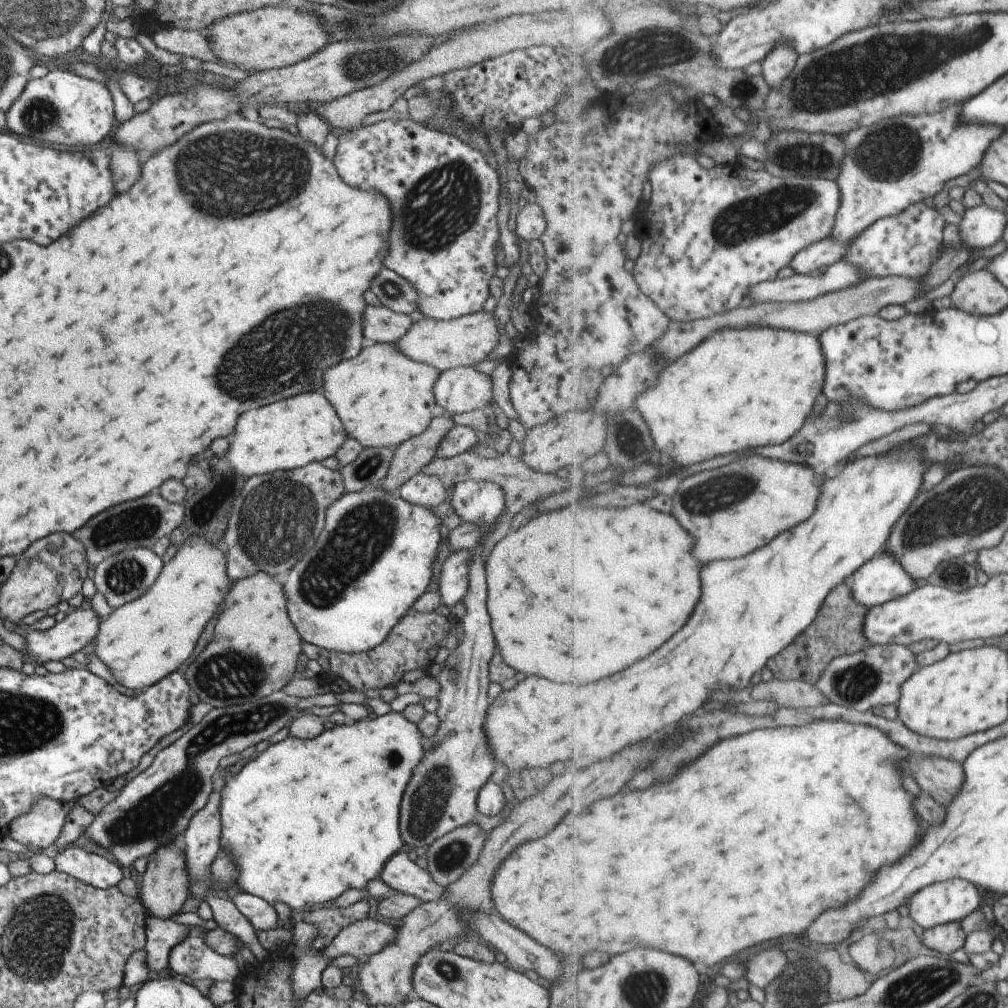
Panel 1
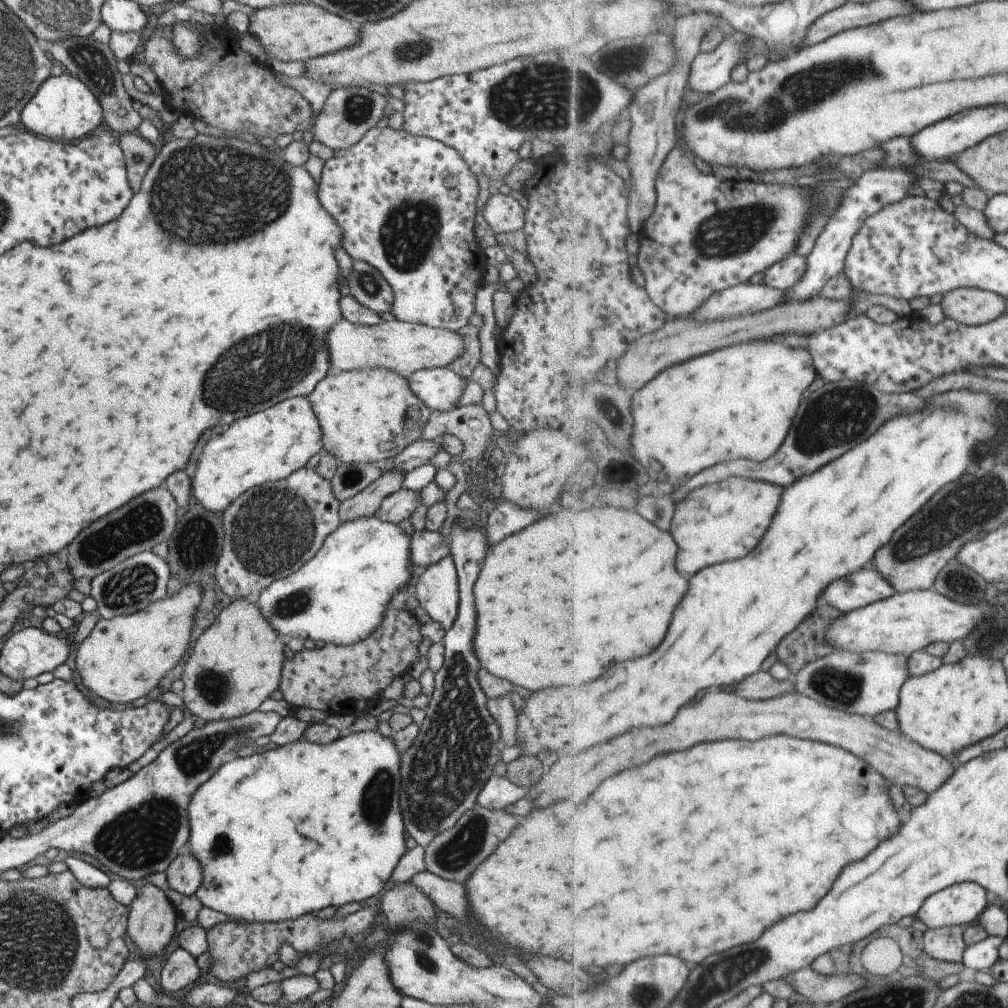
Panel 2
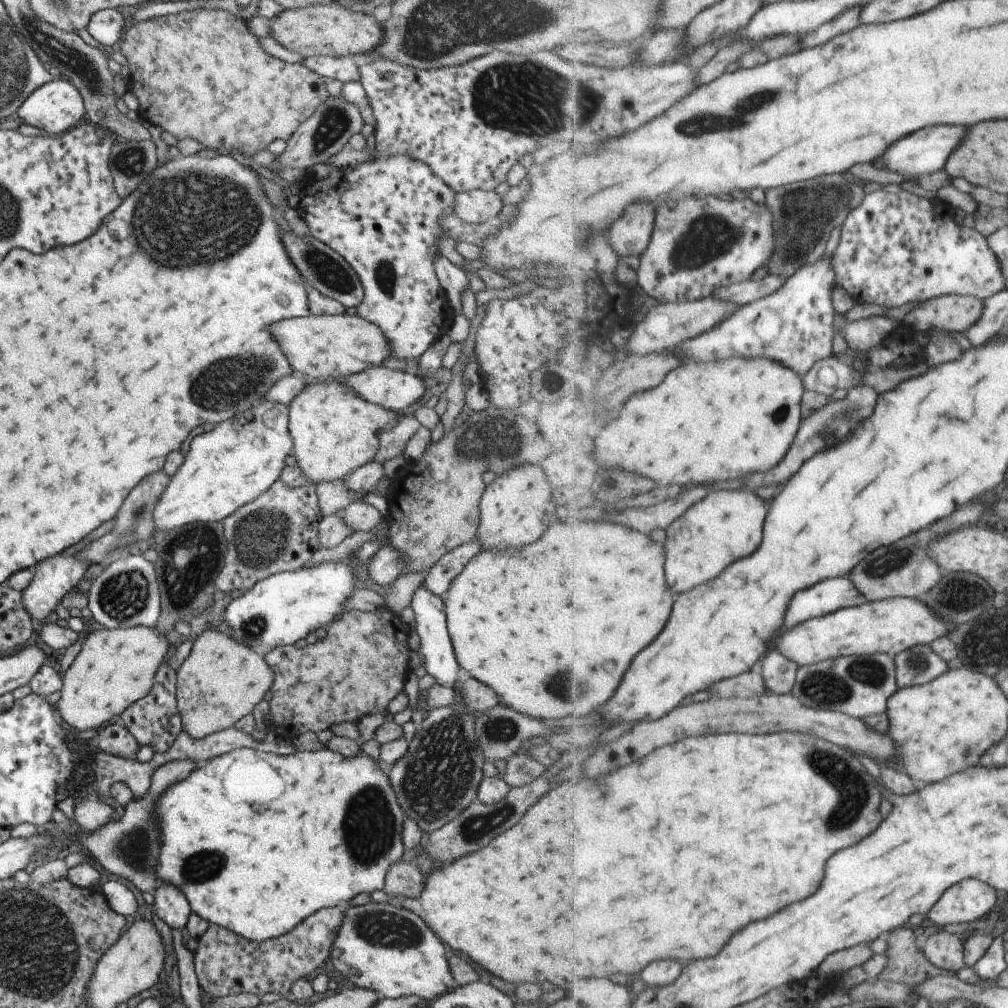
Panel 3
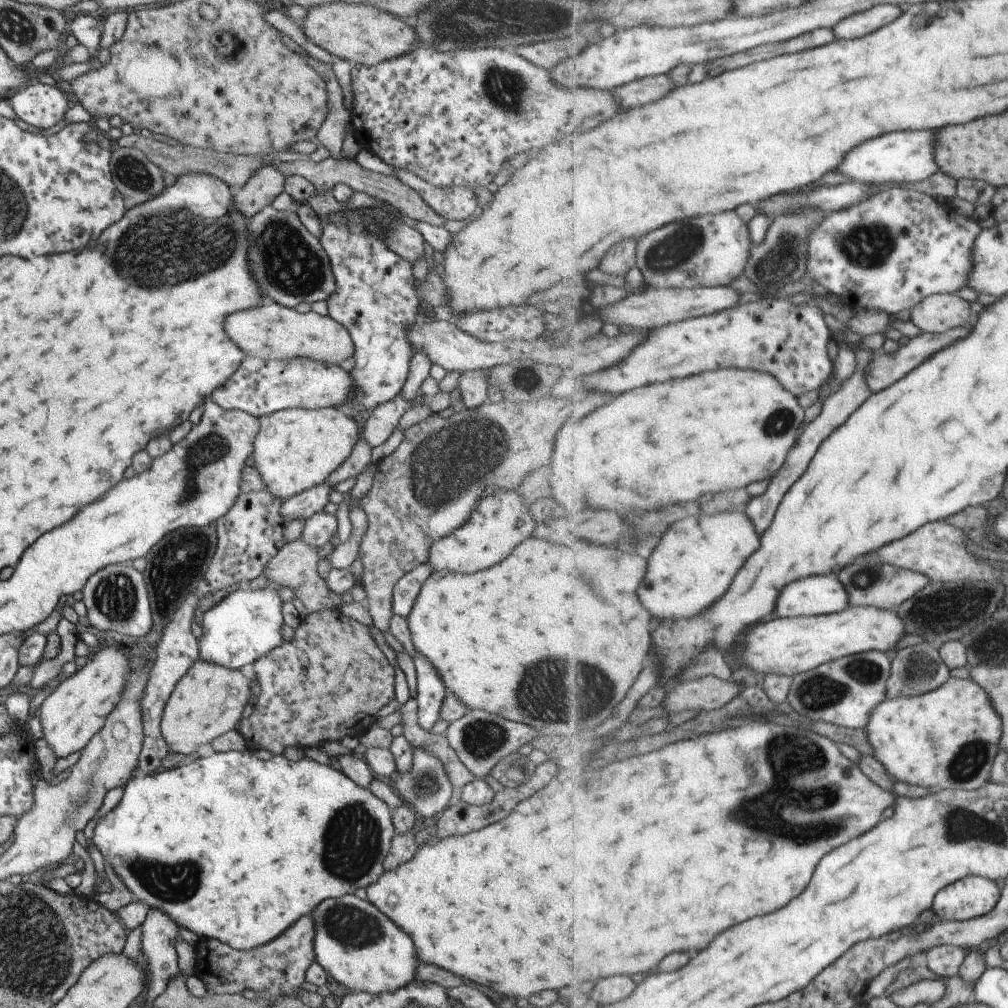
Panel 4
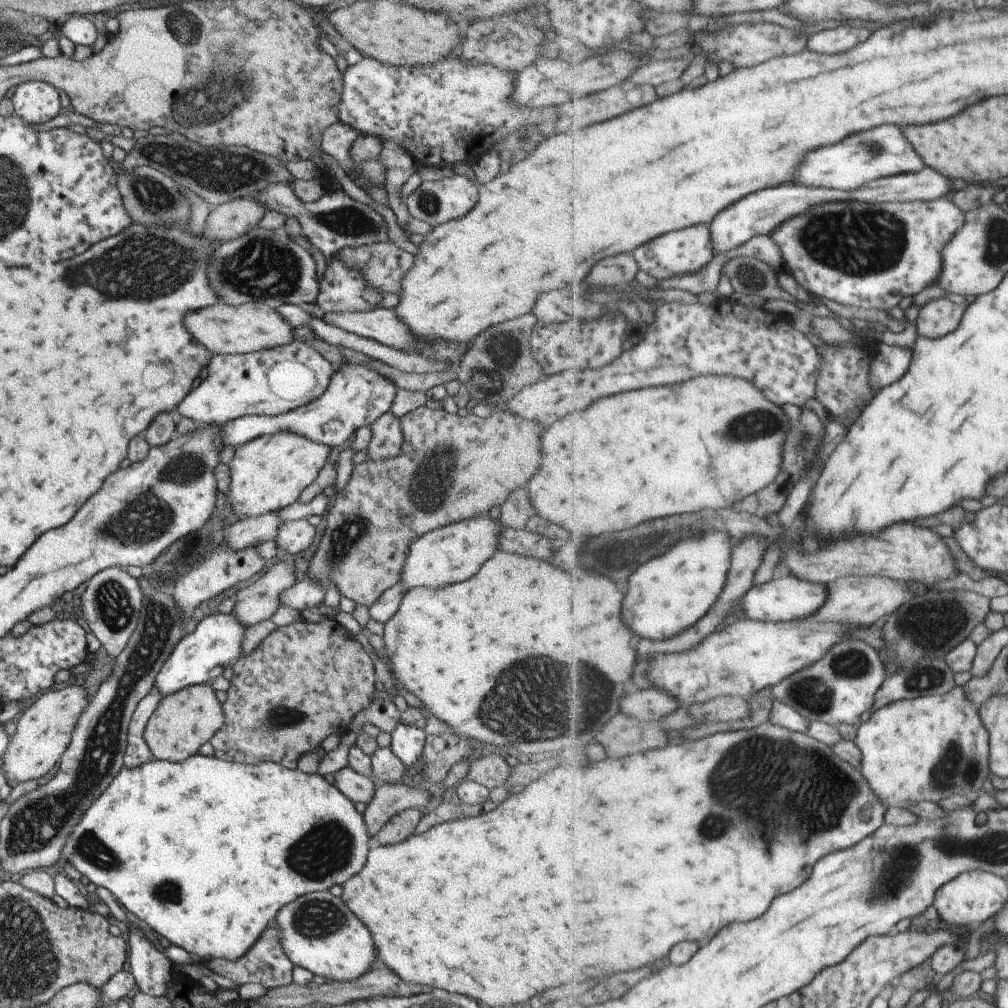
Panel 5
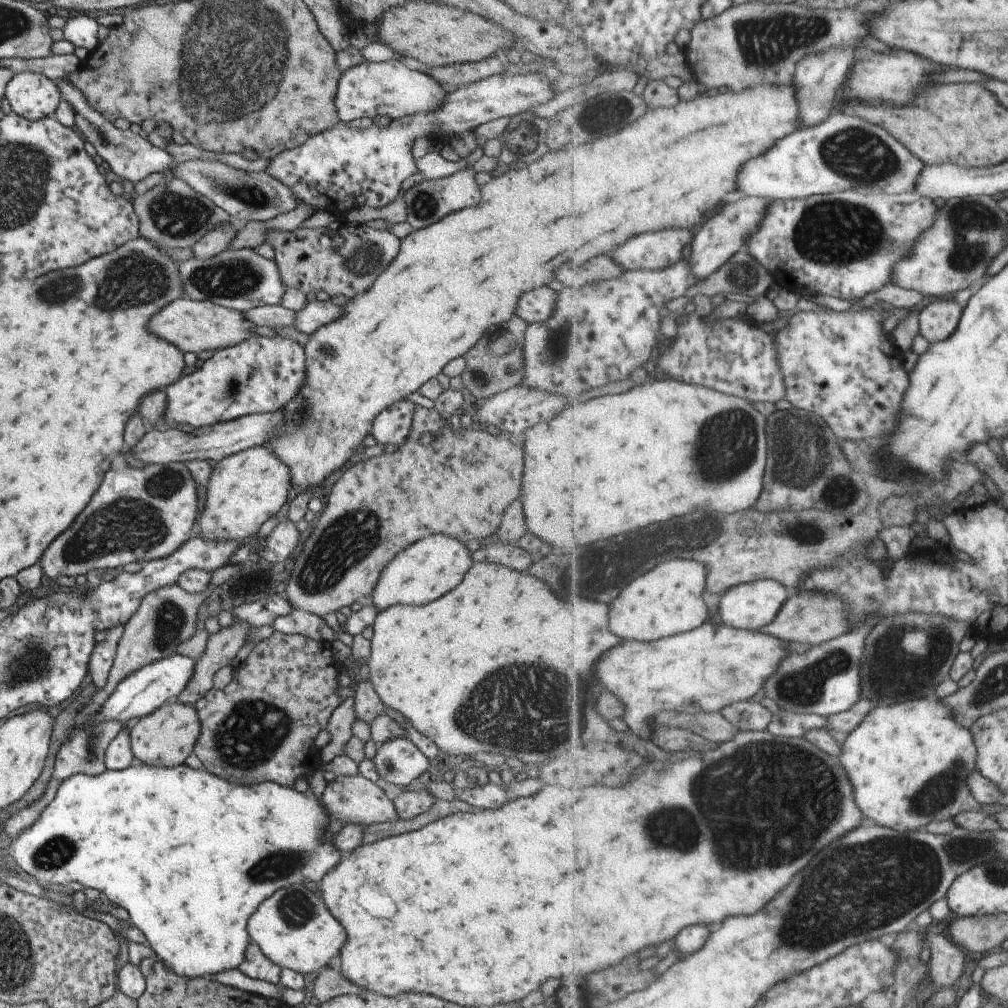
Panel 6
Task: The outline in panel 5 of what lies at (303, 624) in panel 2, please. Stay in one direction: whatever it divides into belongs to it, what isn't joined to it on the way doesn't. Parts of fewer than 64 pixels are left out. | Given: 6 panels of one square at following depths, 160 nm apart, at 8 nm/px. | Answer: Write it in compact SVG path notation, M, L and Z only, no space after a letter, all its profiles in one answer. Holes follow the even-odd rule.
M217 612L197 621L195 629L190 634L183 634L176 642L169 658L155 675L154 685L162 694L162 698L186 686L210 682L222 674L225 666L233 667L241 654L241 642L245 638L247 627L233 613Z

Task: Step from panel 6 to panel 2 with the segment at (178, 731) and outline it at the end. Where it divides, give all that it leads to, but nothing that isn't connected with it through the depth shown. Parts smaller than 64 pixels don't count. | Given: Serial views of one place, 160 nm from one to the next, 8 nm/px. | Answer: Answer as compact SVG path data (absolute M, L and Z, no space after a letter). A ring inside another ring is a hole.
M235 599L235 602L231 602L219 612L215 622L197 638L191 654L187 656L180 677L183 682L181 698L187 712L195 715L199 723L206 723L230 719L254 711L263 700L269 698L271 692L278 688L280 672L285 660L283 648L285 642L270 627L258 606L246 599Z

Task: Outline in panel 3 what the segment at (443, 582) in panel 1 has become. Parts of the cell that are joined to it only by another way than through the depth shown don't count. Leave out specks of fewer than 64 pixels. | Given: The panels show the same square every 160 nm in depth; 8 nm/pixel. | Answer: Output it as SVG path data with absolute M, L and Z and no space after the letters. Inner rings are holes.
M423 583L415 588L411 597L411 610L415 619L414 630L419 636L418 654L422 656L426 674L435 678L434 684L453 688L459 684L462 672L456 663L456 658L452 649L450 636L446 629L446 610L443 595L433 594Z

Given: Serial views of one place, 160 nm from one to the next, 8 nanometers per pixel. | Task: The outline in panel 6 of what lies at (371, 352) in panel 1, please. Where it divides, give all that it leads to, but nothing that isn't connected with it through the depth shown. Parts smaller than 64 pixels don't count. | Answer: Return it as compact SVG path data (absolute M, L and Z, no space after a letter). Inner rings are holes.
M259 445L216 461L206 484L205 504L195 520L193 535L209 540L244 542L288 501L293 488L287 466L267 447Z

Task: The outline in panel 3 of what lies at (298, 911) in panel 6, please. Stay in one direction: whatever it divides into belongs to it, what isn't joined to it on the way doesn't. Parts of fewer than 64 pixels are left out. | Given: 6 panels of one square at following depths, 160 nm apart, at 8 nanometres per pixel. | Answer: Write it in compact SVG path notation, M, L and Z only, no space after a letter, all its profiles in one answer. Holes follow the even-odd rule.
M373 902L358 907L344 904L341 908L344 918L329 957L333 968L353 986L374 990L380 998L415 995L425 1000L459 986L451 978L443 946L411 911L395 904Z

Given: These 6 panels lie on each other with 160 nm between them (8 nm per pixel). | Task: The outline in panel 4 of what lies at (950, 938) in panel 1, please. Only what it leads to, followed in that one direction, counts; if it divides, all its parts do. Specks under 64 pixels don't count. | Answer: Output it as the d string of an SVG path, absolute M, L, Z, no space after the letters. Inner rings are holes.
M955 945L934 946L926 952L927 967L939 976L955 976L959 974L969 951Z

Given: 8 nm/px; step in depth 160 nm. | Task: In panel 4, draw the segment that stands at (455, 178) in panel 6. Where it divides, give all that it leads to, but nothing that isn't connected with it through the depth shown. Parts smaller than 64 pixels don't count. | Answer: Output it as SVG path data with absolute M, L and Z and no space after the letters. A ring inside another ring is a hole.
M395 169L393 177L418 192L422 201L445 220L463 220L463 218L471 216L471 212L477 208L477 198L469 187L461 185L452 187L433 186L403 169Z

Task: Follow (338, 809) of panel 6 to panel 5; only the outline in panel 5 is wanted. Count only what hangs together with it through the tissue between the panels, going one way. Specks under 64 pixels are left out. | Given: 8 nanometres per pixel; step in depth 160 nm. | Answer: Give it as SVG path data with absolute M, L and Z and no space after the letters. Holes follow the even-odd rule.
M344 766L333 773L335 786L342 792L353 804L365 802L366 804L373 796L376 781L363 774L355 772L351 767Z

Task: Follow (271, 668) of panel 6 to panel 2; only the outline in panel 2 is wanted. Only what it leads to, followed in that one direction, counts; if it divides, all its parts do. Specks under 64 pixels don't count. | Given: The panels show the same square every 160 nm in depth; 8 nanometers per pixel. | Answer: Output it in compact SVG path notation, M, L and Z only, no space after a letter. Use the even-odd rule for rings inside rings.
M389 606L384 612L382 623L367 639L352 645L325 643L319 649L302 649L294 654L292 660L285 659L277 689L293 710L299 707L325 710L341 700L337 698L337 694L333 694L333 688L349 686L349 678L355 676L355 688L351 690L351 706L353 710L366 710L395 676L409 672L412 664L419 658L417 645L422 638L420 626L409 611Z

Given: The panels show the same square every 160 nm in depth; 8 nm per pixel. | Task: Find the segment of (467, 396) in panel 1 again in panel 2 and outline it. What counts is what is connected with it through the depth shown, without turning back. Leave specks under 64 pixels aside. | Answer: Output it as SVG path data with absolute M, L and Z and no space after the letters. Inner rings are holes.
M447 367L421 369L405 377L410 389L426 407L433 411L451 412L459 405L467 378L457 375Z

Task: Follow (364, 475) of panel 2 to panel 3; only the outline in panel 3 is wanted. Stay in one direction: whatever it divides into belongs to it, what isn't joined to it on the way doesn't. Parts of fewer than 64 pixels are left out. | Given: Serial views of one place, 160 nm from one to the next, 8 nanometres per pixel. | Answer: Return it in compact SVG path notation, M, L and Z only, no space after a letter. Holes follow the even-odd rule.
M343 479L323 481L315 485L318 496L318 507L323 517L333 514L348 504L361 501L367 490L362 492L350 489Z

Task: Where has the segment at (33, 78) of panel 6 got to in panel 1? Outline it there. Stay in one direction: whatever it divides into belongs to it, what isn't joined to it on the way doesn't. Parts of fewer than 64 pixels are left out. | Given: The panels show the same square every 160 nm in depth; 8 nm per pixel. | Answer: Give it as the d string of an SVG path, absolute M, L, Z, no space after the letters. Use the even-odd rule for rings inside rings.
M51 66L42 78L31 78L13 100L5 112L5 131L39 144L87 149L107 141L113 121L113 100L105 85Z

